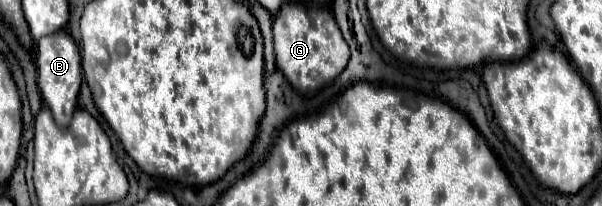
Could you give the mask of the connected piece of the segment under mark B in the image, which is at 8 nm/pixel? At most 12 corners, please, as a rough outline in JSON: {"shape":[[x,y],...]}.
{"shape":[[67,31],[37,41],[37,85],[61,127],[77,107],[81,51]]}

